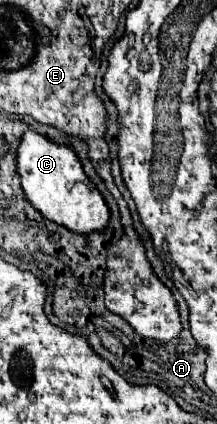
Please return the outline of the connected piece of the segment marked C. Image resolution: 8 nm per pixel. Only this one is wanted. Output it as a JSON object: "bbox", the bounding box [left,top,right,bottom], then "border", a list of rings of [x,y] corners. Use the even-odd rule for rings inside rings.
{"bbox":[17,130,111,234],"border":[[[29,130],[23,134],[17,148],[17,172],[21,176],[21,186],[27,200],[37,208],[47,220],[61,224],[79,234],[103,232],[109,226],[111,212],[103,194],[93,186],[85,174],[77,152],[67,144],[55,144],[51,138]]]}

